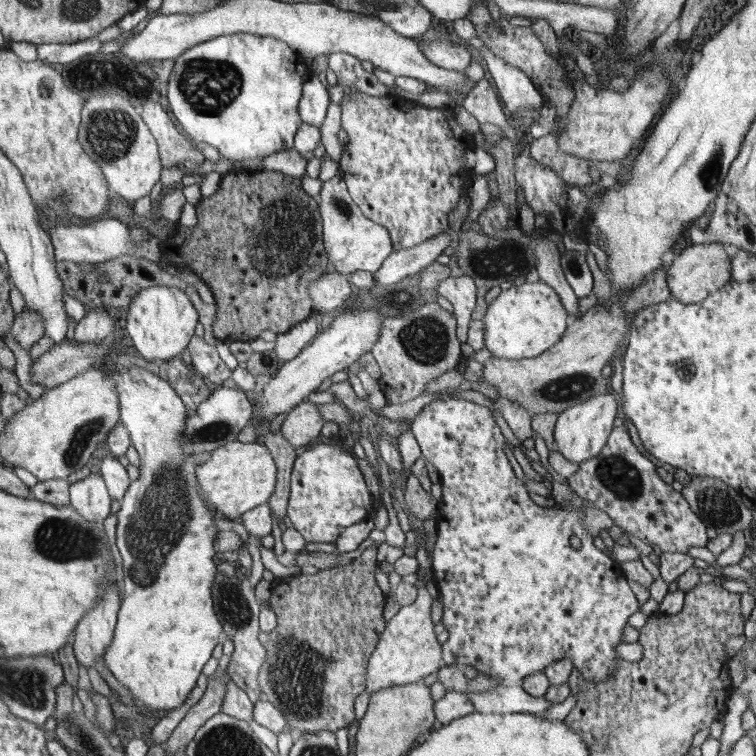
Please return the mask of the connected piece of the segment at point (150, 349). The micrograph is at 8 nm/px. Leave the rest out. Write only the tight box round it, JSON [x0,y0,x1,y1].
[126,286,198,364]

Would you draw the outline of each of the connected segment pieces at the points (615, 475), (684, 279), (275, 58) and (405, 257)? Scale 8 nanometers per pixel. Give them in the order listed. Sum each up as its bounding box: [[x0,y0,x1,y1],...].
[[567,425,708,554],[666,244,733,304],[166,33,309,160],[374,232,451,285]]

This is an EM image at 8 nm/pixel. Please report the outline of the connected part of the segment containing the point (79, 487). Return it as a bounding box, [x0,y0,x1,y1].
[69,475,112,521]

